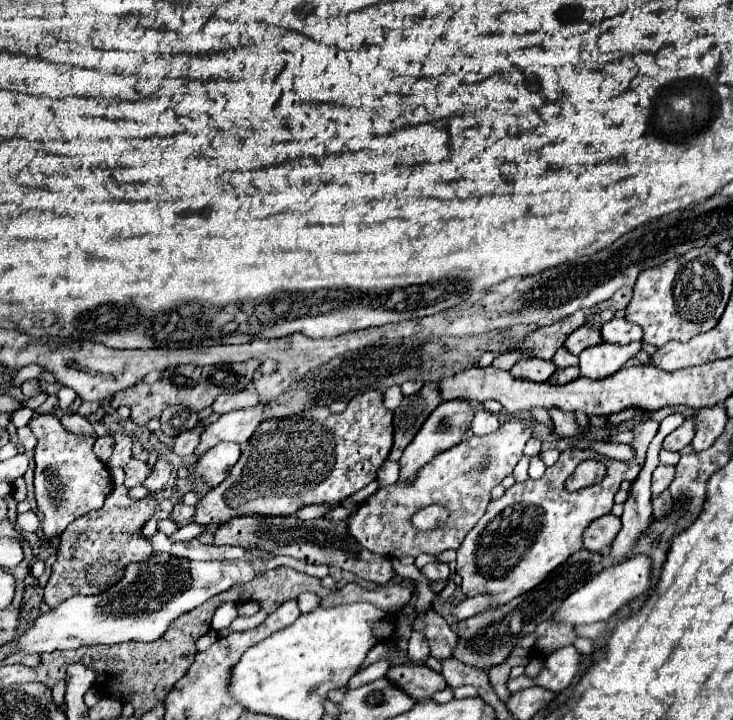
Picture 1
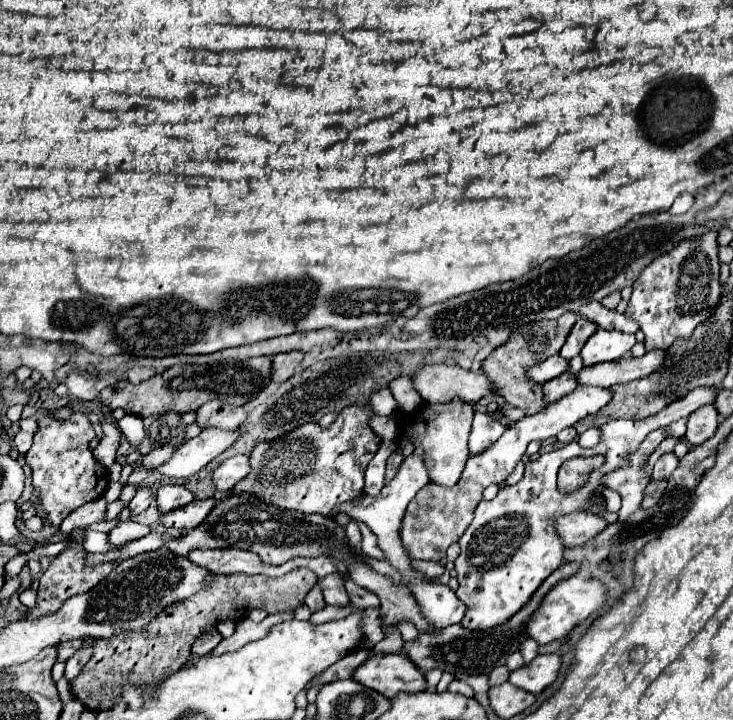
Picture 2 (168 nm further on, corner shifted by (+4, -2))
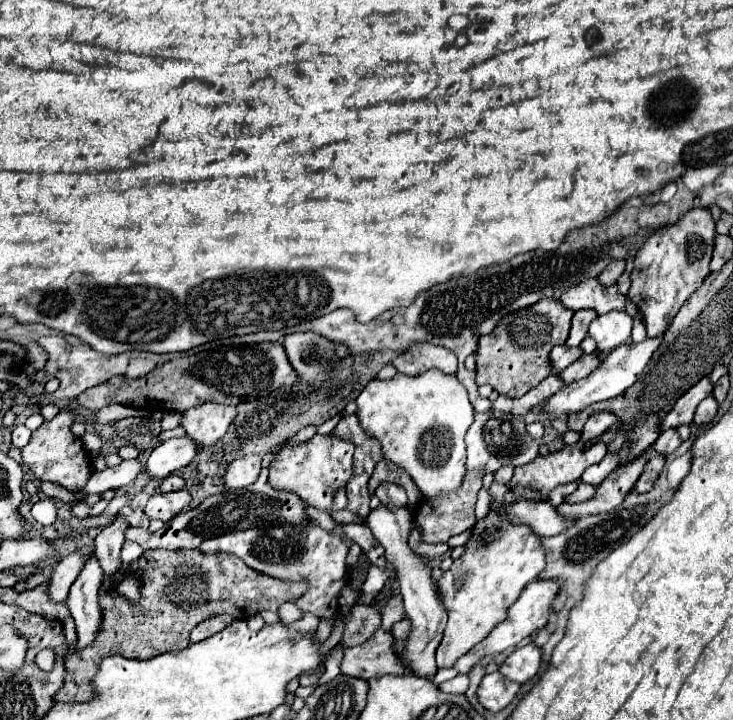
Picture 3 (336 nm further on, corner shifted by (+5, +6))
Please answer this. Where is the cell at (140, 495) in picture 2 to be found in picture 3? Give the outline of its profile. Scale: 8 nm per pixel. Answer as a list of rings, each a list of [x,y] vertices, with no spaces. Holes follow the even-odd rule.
[[[119,516],[113,524],[103,528],[99,536],[95,538],[95,556],[99,558],[99,564],[103,568],[105,578],[113,576],[113,572],[121,566],[121,546],[123,546],[123,530],[127,528],[127,522]]]

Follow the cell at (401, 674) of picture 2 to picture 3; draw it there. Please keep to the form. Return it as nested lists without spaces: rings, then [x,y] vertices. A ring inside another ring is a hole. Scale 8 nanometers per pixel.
[[[377,628],[363,644],[345,648],[341,674],[369,680],[385,674],[411,674],[411,672],[393,652],[391,634],[383,632],[383,628]]]

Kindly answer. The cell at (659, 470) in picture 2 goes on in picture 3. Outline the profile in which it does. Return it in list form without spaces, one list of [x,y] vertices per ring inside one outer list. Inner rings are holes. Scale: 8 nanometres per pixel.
[[[669,428],[669,430],[663,430],[663,432],[659,434],[659,438],[657,438],[657,442],[653,444],[653,448],[655,448],[659,454],[671,454],[671,452],[675,452],[675,450],[679,448],[679,444],[681,444],[681,438],[679,438],[677,430],[675,430],[675,428]]]

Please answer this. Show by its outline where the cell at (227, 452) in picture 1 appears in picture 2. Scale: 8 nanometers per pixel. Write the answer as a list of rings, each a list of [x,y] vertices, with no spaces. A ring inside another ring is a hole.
[[[232,456],[232,458],[224,460],[224,462],[212,472],[212,480],[214,480],[216,490],[228,492],[228,490],[232,490],[232,486],[234,486],[238,480],[242,480],[248,472],[250,472],[248,456]]]

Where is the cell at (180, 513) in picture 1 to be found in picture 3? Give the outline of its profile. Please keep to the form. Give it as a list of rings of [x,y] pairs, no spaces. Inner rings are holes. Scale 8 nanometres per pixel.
[[[169,474],[167,478],[163,478],[163,482],[159,486],[159,492],[173,492],[173,490],[181,490],[181,488],[185,488],[183,478],[177,476],[177,474]]]

